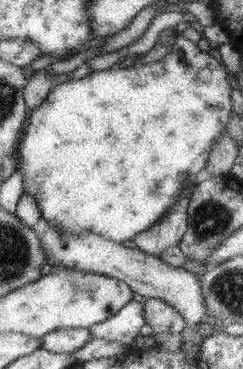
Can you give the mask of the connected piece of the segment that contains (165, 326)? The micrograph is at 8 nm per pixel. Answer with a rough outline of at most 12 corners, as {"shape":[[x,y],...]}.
{"shape":[[147,299],[145,322],[160,332],[182,332],[186,320],[176,308]]}

